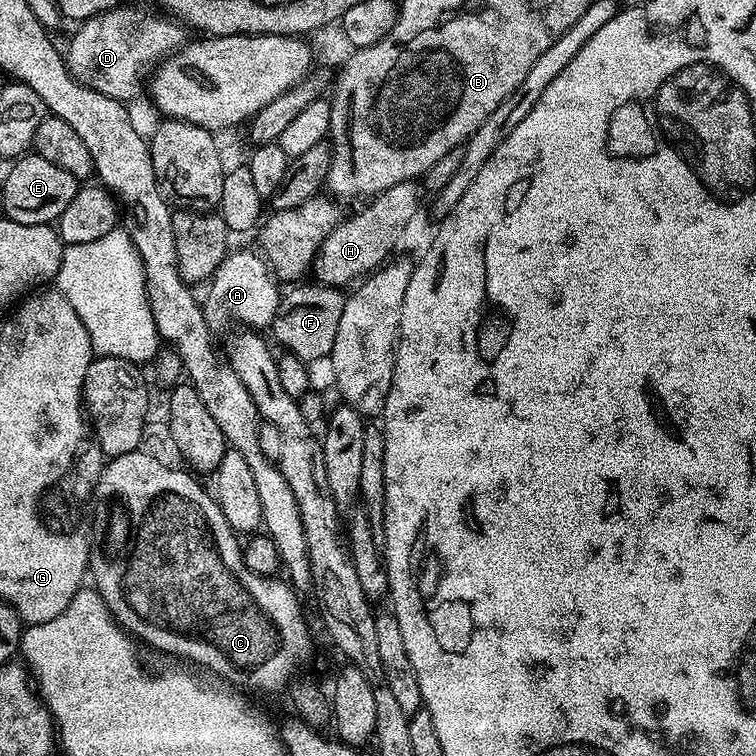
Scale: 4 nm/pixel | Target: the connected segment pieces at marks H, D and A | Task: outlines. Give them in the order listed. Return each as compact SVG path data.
M416 180L398 182L385 192L377 192L367 201L369 204L349 220L348 217L341 219L318 250L314 265L315 279L323 285L345 286L351 280L359 281L376 272L392 256L392 247L415 218L420 208L420 190L421 185Z
M121 6L83 21L68 44L68 52L66 48L69 74L98 94L132 102L140 92L140 75L159 65L177 47L172 37L173 21L160 16L147 16L140 8Z
M229 251L220 263L220 269L207 285L208 297L203 297L202 307L204 321L213 329L240 324L236 326L244 330L268 330L275 322L282 292L276 289L277 281L263 255L253 252Z

